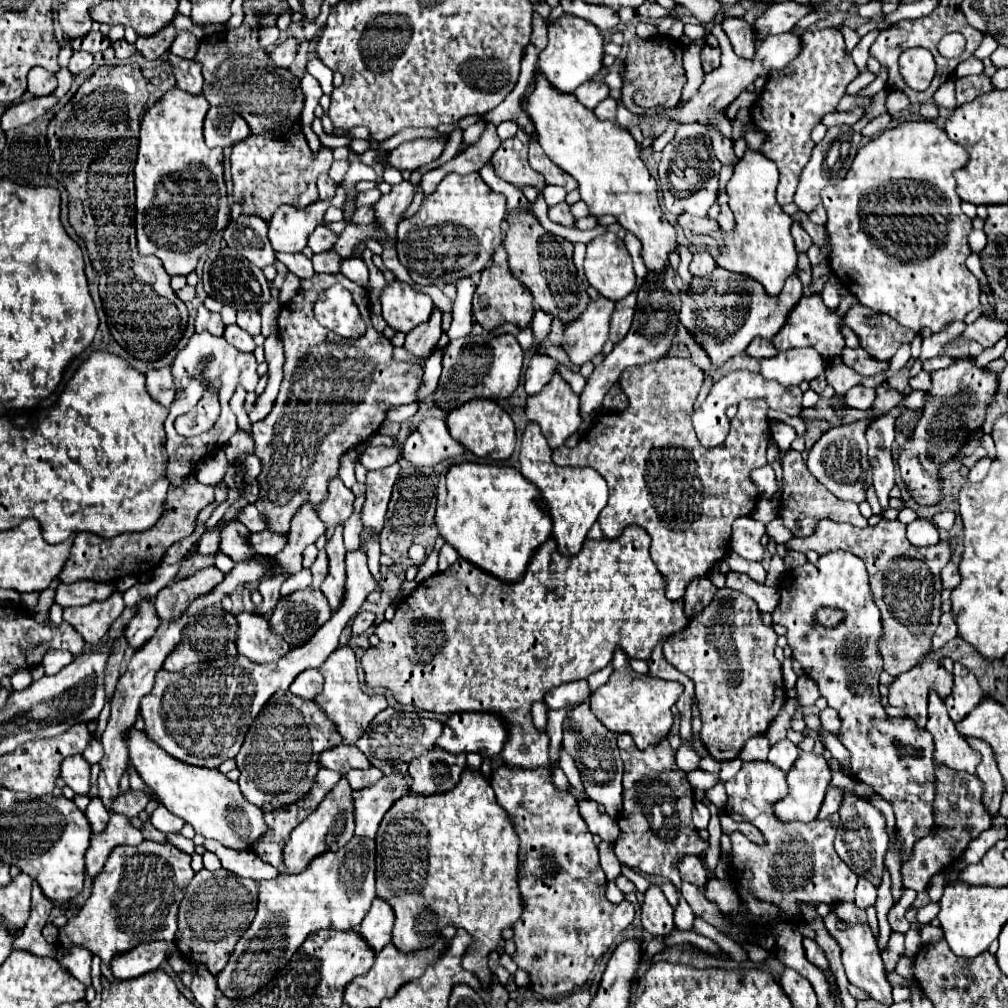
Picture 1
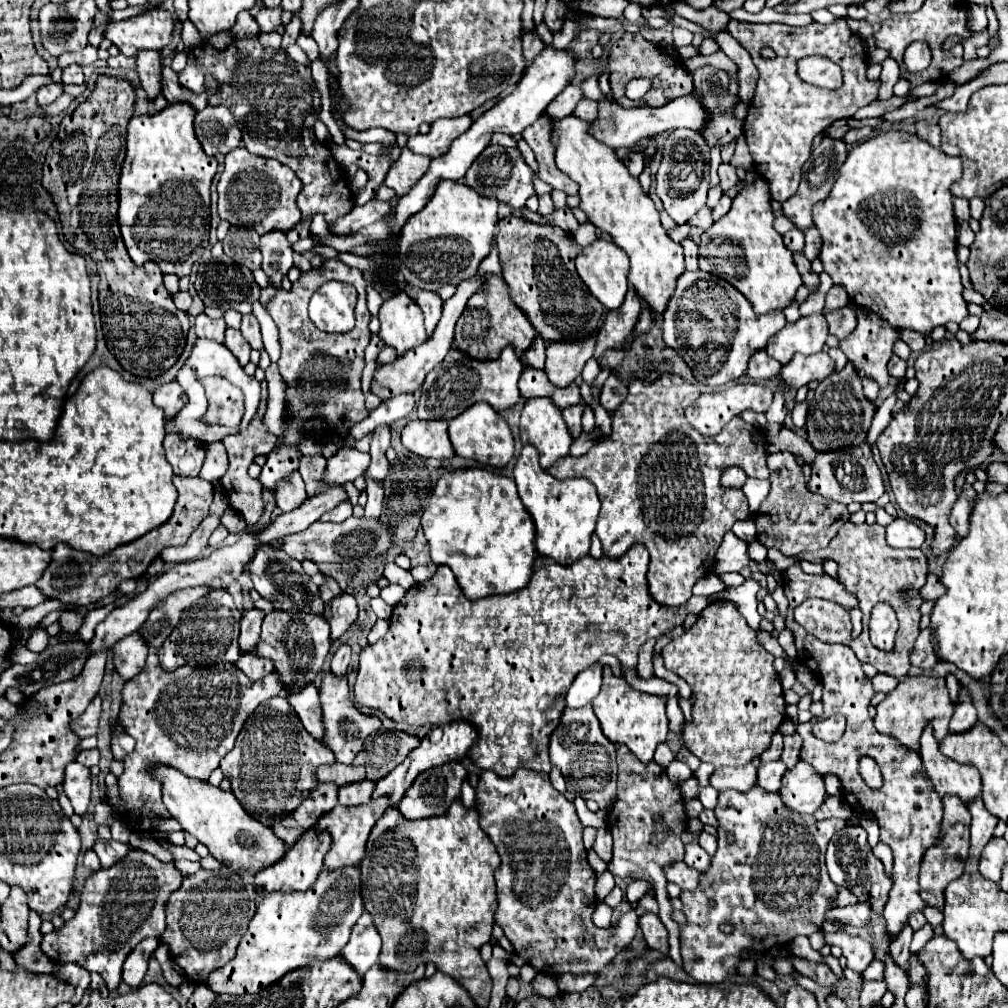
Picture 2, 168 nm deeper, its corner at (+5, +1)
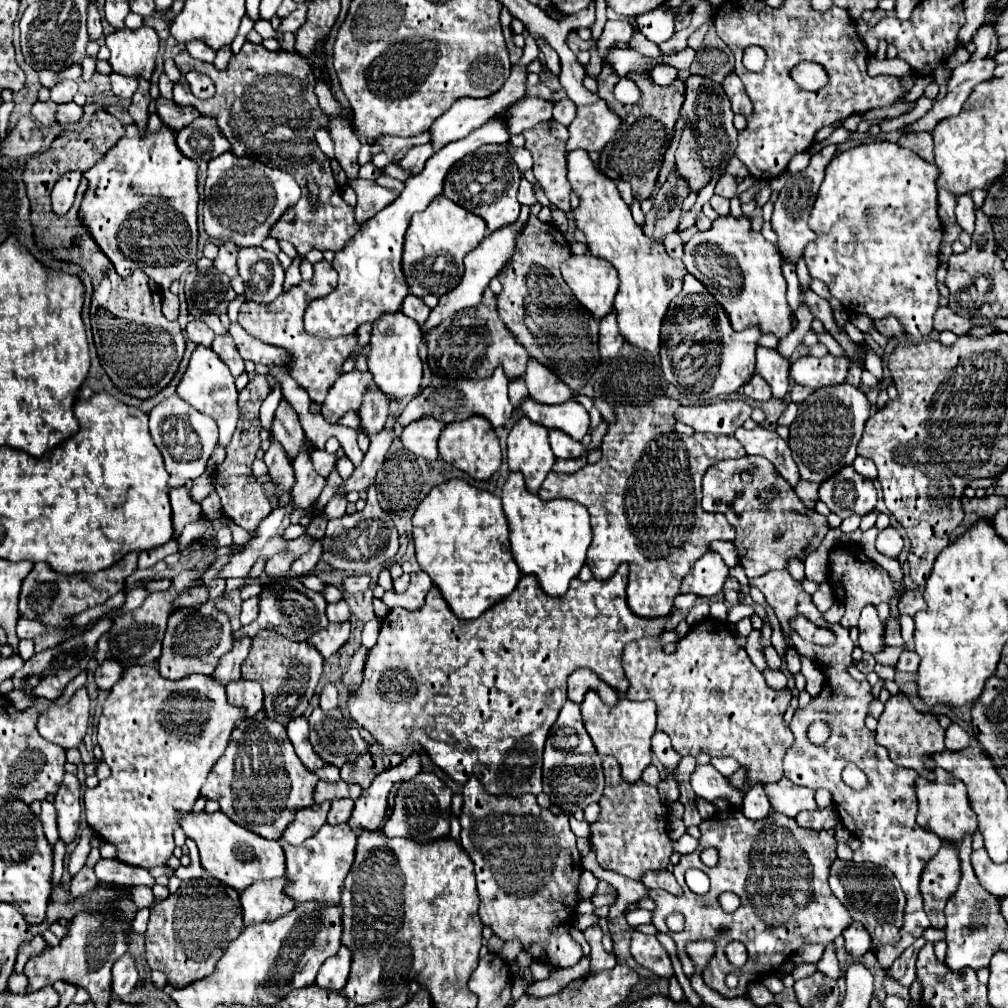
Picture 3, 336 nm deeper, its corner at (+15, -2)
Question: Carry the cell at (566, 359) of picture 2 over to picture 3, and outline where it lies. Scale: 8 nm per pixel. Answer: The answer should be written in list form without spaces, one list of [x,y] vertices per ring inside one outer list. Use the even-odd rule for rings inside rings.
[[[536,360],[528,362],[524,382],[528,386],[530,398],[538,404],[562,404],[572,396],[570,388],[564,382],[560,382],[554,372],[544,368]]]

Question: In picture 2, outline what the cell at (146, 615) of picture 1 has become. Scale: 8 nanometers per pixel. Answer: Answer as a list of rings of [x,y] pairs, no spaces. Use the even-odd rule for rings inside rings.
[[[132,633],[130,637],[120,639],[114,645],[112,653],[114,653],[114,667],[126,681],[132,679],[142,669],[142,665],[146,663],[146,657],[148,657],[146,641],[142,641],[142,637],[138,637],[138,633]]]

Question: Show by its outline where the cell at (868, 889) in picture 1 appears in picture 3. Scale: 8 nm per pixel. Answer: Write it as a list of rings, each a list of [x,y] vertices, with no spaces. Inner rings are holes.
[[[854,922],[848,930],[844,930],[844,950],[852,958],[860,958],[872,950],[870,934],[866,932],[866,928],[860,922]]]

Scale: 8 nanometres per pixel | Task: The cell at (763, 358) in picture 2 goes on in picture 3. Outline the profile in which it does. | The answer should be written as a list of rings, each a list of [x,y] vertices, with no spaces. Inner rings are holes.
[[[754,374],[752,380],[746,386],[742,386],[742,392],[744,392],[744,396],[748,396],[748,398],[752,398],[756,402],[766,402],[766,400],[772,398],[772,392],[770,392],[766,380],[762,376],[758,376],[758,374]]]

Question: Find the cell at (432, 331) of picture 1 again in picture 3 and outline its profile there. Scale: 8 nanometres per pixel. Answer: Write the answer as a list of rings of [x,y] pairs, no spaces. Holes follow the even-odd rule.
[[[408,294],[408,296],[404,298],[402,312],[404,312],[406,316],[410,316],[412,320],[416,320],[416,322],[422,326],[422,324],[424,324],[424,320],[428,318],[428,314],[430,314],[430,308],[428,308],[420,298],[416,298],[416,296]]]

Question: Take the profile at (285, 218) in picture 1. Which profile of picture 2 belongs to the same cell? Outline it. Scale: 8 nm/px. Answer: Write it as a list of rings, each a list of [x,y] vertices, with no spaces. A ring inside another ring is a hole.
[[[274,229],[260,239],[260,251],[262,251],[262,269],[272,279],[274,287],[280,285],[280,279],[288,273],[292,267],[292,243],[286,239],[286,233],[280,229]]]

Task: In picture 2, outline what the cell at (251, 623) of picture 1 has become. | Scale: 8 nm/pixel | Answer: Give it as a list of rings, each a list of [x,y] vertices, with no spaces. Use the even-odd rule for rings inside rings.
[[[248,651],[240,655],[236,667],[242,669],[250,679],[256,681],[256,679],[262,679],[266,673],[270,673],[274,669],[274,663],[266,661],[266,657],[258,657],[254,651]]]

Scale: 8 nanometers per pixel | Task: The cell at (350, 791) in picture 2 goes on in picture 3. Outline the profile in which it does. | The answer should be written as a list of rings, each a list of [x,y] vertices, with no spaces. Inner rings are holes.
[[[342,798],[342,800],[334,800],[332,808],[328,812],[328,824],[342,824],[350,818],[354,808],[354,800],[350,798]]]

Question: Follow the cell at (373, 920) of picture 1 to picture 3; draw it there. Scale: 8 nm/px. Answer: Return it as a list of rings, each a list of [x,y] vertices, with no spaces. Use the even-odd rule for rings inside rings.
[[[340,948],[336,956],[328,958],[316,978],[316,986],[324,988],[324,990],[332,990],[332,992],[340,992],[348,980],[348,972],[350,972],[350,962],[352,962],[352,954],[348,948]]]

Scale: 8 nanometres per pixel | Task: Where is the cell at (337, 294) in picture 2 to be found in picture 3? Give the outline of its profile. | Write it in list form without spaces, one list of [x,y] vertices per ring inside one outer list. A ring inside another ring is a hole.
[[[498,114],[492,120],[488,120],[480,130],[474,130],[462,140],[446,144],[440,152],[436,152],[428,160],[426,168],[406,182],[406,188],[394,200],[394,204],[386,206],[374,218],[364,222],[358,234],[352,238],[352,242],[348,242],[340,252],[334,254],[332,266],[340,274],[338,286],[330,296],[324,296],[308,306],[304,316],[306,332],[316,338],[338,338],[354,334],[356,328],[364,322],[376,322],[384,312],[398,312],[402,300],[410,294],[408,282],[402,272],[402,246],[412,214],[426,210],[432,198],[442,192],[444,176],[448,174],[454,162],[458,162],[466,154],[476,152],[482,144],[504,144],[508,142],[508,138],[510,134],[504,126],[504,118],[502,114]]]

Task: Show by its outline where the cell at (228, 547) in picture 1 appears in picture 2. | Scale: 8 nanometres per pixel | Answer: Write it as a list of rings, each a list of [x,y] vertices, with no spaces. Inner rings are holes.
[[[262,545],[262,549],[258,549],[254,561],[250,561],[250,565],[246,565],[246,571],[252,577],[254,589],[270,599],[274,603],[276,609],[284,609],[284,611],[310,611],[310,613],[324,613],[324,603],[318,597],[318,587],[310,581],[310,577],[304,573],[300,561],[290,559],[286,553],[282,553],[280,549],[270,549],[270,545]]]

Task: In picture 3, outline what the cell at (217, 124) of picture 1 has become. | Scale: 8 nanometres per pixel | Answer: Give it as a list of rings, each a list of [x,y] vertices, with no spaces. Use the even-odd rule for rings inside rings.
[[[200,116],[176,134],[176,144],[190,160],[212,160],[230,150],[230,142],[220,132],[214,118]]]

